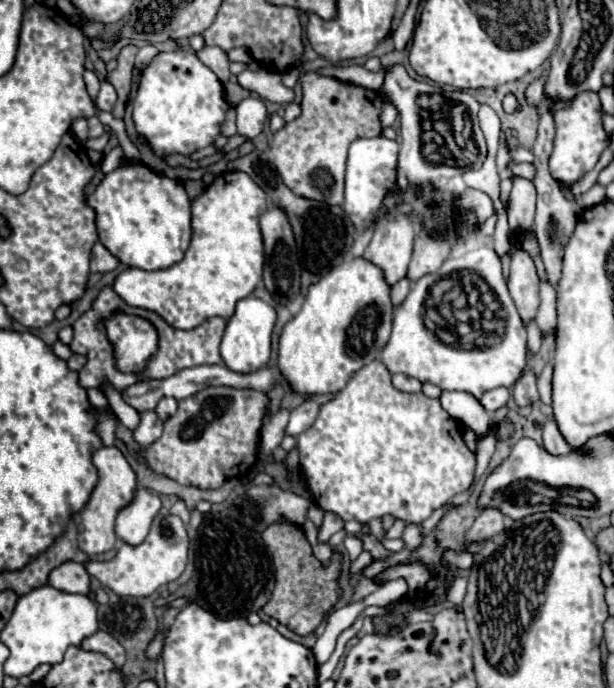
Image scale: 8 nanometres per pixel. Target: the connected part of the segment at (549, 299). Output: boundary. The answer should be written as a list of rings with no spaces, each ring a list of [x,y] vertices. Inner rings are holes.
[[[549,282],[541,284],[541,306],[537,312],[537,326],[541,336],[547,336],[557,326],[557,296]]]

